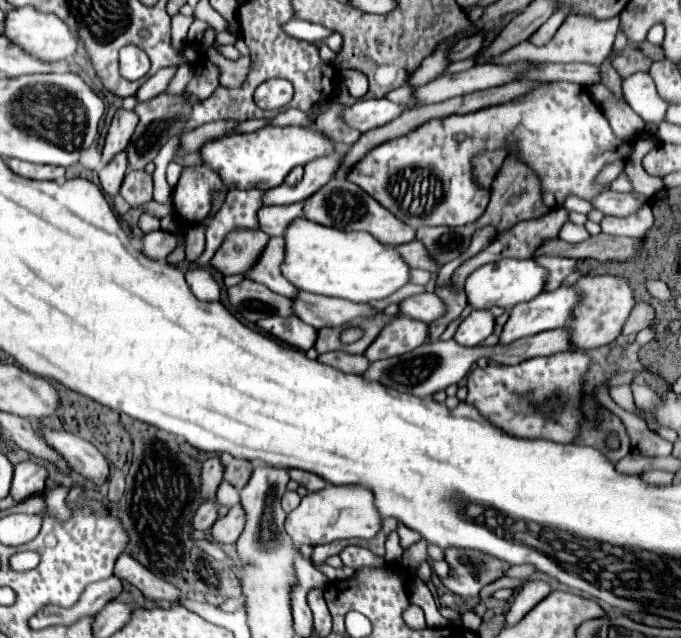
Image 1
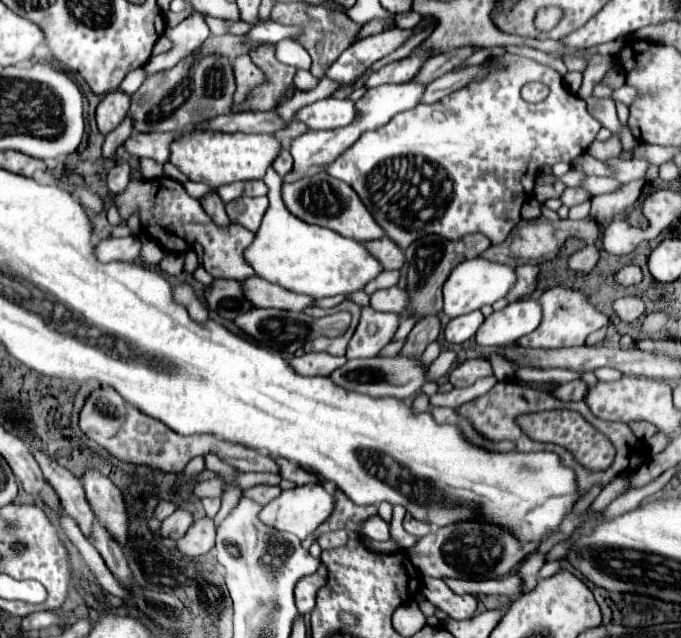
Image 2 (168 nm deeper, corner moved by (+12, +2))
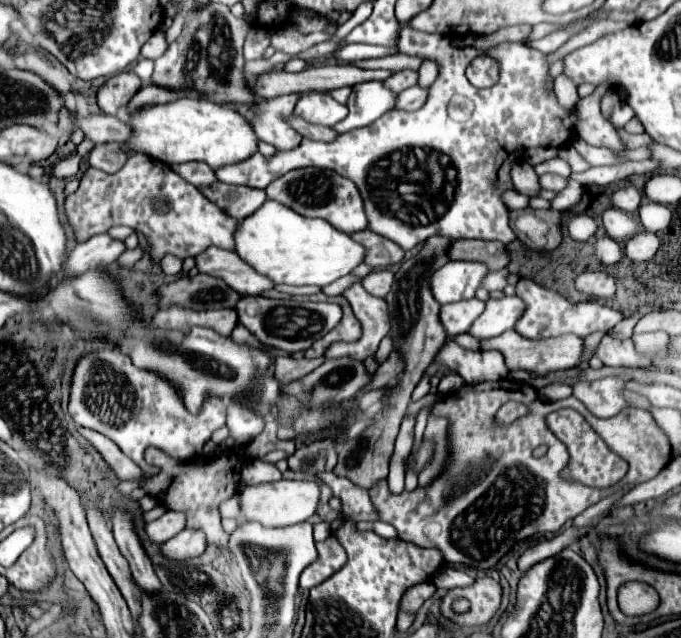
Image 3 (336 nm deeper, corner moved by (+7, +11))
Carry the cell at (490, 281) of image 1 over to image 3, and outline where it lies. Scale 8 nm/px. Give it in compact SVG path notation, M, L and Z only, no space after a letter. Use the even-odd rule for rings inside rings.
M451 260L433 274L433 298L439 304L469 300L475 296L475 290L481 286L487 272L485 264Z

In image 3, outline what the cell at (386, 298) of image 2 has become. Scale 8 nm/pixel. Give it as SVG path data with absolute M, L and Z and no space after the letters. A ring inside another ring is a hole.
M373 270L369 276L361 278L361 284L369 294L373 294L377 298L383 298L391 290L393 274L389 270Z

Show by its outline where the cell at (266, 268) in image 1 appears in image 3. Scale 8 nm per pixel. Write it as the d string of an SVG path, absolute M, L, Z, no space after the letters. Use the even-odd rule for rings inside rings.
M139 152L129 156L125 166L115 174L87 168L79 180L79 188L65 198L65 216L77 242L103 234L111 226L133 228L147 238L153 264L159 264L165 254L185 260L189 256L195 258L209 246L219 246L225 250L235 248L233 234L237 230L237 220L205 200L205 196L177 176L171 166Z

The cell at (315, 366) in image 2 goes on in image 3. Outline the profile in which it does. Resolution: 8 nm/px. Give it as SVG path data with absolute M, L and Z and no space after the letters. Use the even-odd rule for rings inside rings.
M279 354L275 360L273 376L277 376L279 382L291 382L291 380L297 380L297 378L309 374L311 370L315 370L321 362L323 362L323 358L313 358L313 360L299 358L299 360L295 360L289 354Z

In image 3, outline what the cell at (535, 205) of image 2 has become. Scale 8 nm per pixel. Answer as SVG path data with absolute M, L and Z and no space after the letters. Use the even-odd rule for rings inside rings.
M505 190L501 194L503 198L503 204L509 208L509 210L517 210L517 208L525 208L529 204L529 198L517 190Z

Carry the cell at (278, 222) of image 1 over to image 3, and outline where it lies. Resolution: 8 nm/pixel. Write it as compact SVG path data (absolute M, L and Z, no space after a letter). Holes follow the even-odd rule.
M223 182L213 184L213 188L199 188L207 196L209 202L217 204L225 214L233 216L235 220L243 220L251 216L265 200L265 192L257 188L247 188L247 186L229 186Z

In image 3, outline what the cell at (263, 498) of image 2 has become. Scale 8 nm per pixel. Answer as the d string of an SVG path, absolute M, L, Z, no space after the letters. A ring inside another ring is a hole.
M251 460L243 466L241 478L245 484L263 484L263 482L275 482L281 480L281 472L271 462L263 460Z

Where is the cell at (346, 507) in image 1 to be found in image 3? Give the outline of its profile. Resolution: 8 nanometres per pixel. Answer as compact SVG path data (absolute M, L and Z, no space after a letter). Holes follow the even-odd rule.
M279 480L269 484L243 486L243 490L239 492L239 508L243 516L267 528L291 526L309 520L317 510L317 500L319 500L319 486L315 482L305 482L305 480Z

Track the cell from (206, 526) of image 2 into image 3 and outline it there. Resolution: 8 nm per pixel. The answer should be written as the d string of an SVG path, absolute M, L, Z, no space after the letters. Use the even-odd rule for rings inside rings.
M185 528L177 536L167 540L165 544L161 544L159 552L161 552L161 556L165 556L169 560L189 560L189 558L201 556L205 552L205 548L207 548L205 534L201 530Z

